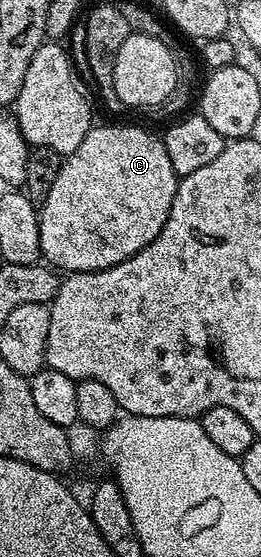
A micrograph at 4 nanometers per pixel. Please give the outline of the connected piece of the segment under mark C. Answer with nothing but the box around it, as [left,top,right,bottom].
[38,124,180,273]

